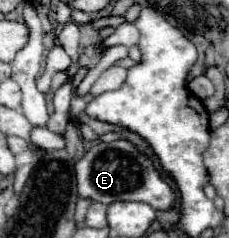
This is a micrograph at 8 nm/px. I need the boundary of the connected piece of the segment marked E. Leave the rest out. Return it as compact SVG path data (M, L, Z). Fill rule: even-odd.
M120 139L112 143L98 143L76 165L78 197L98 201L104 205L116 201L142 201L154 209L170 209L174 203L174 191L154 169L154 163L144 157L132 143Z

